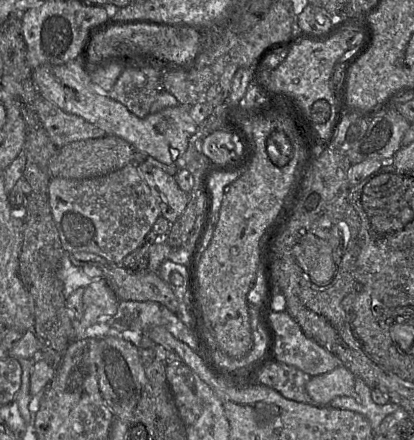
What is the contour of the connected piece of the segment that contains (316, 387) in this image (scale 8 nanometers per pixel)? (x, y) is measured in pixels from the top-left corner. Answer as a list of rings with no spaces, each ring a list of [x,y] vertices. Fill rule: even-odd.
[[[344,366],[312,376],[307,384],[308,395],[319,405],[329,405],[339,396],[351,396],[354,392],[355,376]]]

